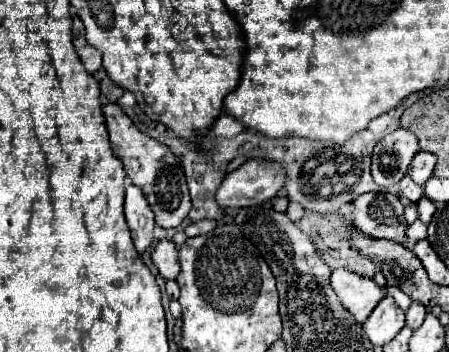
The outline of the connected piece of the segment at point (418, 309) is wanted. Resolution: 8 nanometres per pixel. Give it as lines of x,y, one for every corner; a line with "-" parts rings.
412,302
412,306
406,310
406,326
410,328
420,328
426,316
426,308
420,302

